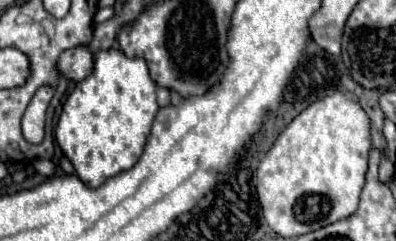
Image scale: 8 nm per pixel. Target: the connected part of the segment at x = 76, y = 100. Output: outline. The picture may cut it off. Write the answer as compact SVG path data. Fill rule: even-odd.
M119 49L95 53L93 73L79 81L67 97L55 127L55 139L61 151L85 185L99 187L109 177L131 169L139 161L159 111L155 91L157 85L149 77L145 61L129 59Z

